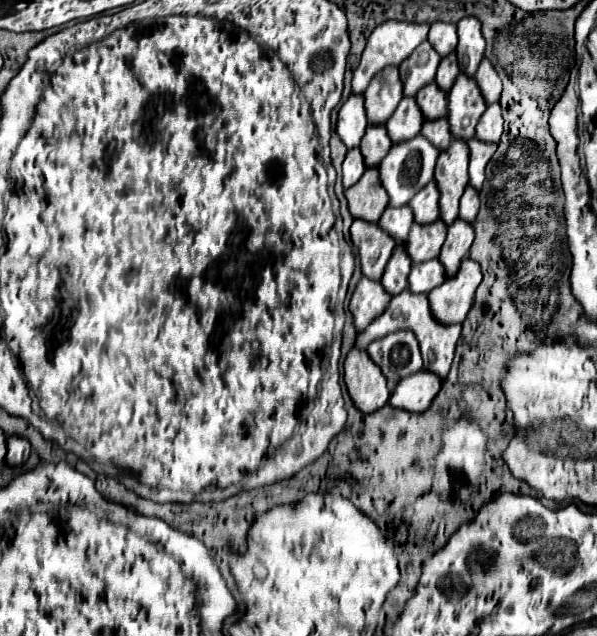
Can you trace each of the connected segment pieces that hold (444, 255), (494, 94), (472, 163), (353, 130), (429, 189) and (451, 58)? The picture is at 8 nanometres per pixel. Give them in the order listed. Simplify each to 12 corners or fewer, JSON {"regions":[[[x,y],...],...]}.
{"regions":[[[449,226],[439,262],[453,278],[473,244],[473,226]],[[483,58],[475,80],[487,104],[499,102],[501,80]],[[473,138],[469,146],[469,184],[481,190],[487,162],[497,144]],[[349,96],[335,132],[351,150],[359,146],[367,118],[363,96]],[[429,182],[409,202],[417,224],[439,218],[439,190]],[[449,54],[437,68],[435,84],[443,92],[459,74],[457,56]]]}

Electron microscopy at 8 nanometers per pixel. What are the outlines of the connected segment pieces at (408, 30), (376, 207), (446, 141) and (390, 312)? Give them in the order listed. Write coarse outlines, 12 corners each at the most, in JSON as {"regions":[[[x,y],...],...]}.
{"regions":[[[383,22],[371,32],[353,72],[363,94],[377,72],[399,66],[429,26]],[[377,168],[345,190],[351,216],[377,222],[389,202]],[[425,122],[421,134],[437,150],[447,150],[449,122]],[[409,290],[357,336],[365,346],[397,330],[419,342],[423,370],[443,380],[461,324],[437,324],[427,296]]]}

